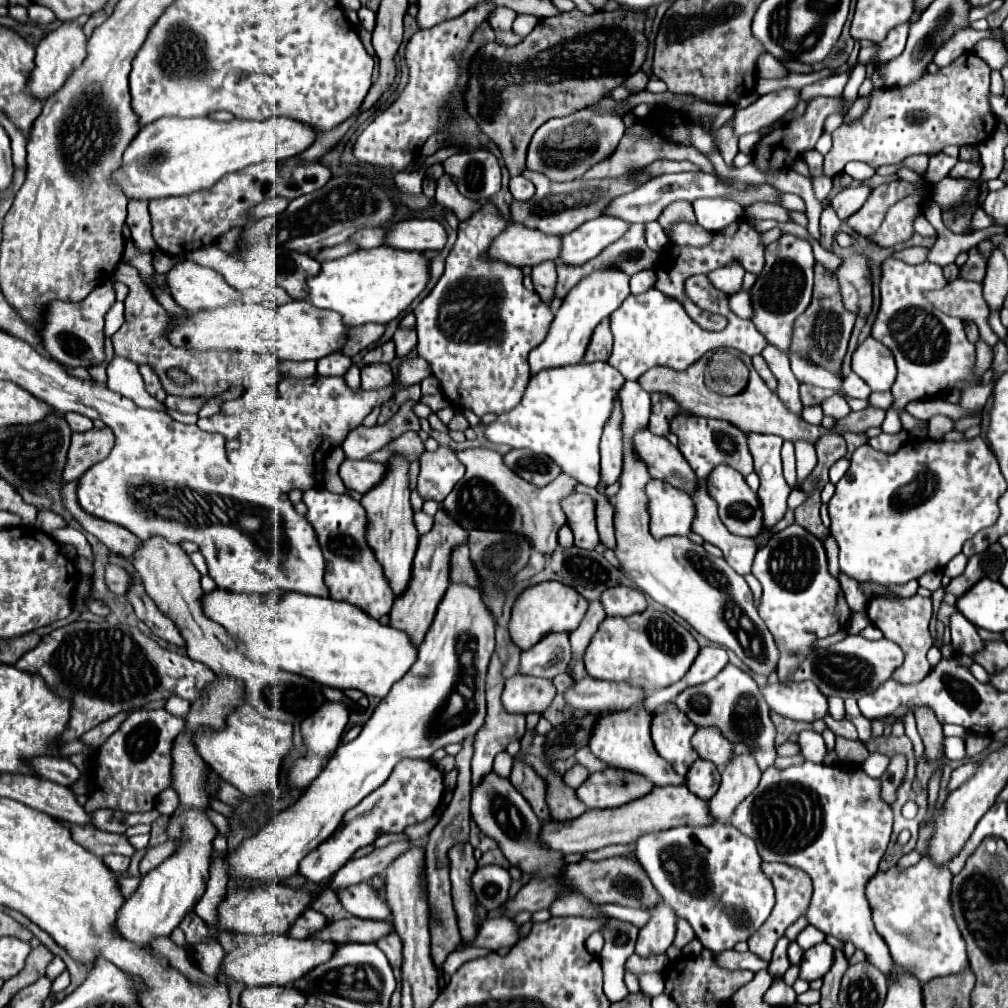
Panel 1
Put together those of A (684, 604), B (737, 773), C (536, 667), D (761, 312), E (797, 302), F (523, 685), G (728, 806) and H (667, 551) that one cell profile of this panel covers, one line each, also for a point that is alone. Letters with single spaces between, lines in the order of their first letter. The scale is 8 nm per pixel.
A H
B G
C
D E
F

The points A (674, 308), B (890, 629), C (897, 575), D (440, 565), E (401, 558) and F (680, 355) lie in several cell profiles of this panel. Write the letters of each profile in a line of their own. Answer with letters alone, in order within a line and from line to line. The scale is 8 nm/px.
A F
B
C
D
E

